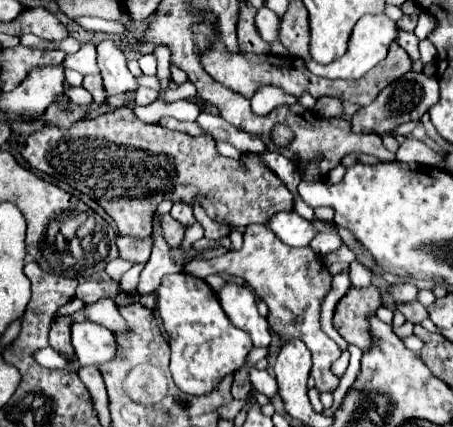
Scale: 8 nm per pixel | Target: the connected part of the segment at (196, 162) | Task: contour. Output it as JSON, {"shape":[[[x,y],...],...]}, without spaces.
{"shape":[[[130,109],[100,113],[88,121],[78,121],[66,131],[44,127],[26,139],[22,157],[30,163],[30,167],[94,199],[114,219],[120,235],[130,235],[136,239],[150,237],[152,215],[162,201],[198,203],[210,219],[226,223],[234,229],[244,229],[250,223],[264,223],[272,213],[290,211],[294,207],[292,193],[268,167],[260,163],[255,154],[242,154],[242,159],[239,160],[228,159],[216,151],[216,143],[212,137],[192,137],[188,133],[172,131],[160,125],[148,125],[140,121]]]}

